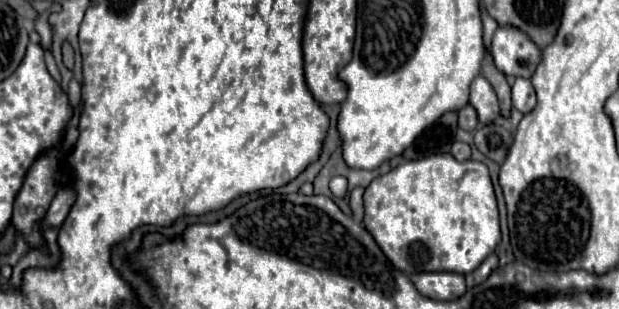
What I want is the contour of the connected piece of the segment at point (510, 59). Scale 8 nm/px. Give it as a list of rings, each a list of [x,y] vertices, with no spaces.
[[[499,25],[495,29],[491,55],[495,67],[503,75],[529,79],[541,63],[541,53],[543,51],[531,41],[531,37],[517,27]]]

